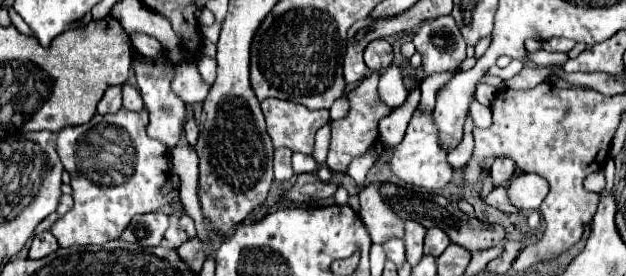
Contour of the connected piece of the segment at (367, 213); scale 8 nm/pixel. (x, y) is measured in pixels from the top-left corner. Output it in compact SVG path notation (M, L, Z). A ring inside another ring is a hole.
M372 182L358 194L362 206L360 218L366 224L374 244L384 244L390 238L404 238L404 220L392 212L380 188L382 182Z

